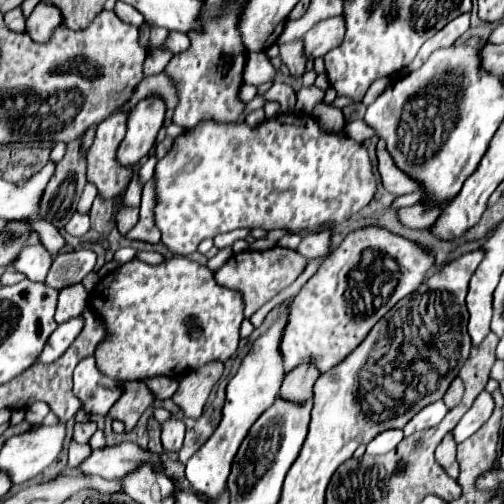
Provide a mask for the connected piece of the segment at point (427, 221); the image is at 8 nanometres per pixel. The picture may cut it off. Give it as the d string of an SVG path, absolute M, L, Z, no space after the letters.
M422 205L403 207L398 210L401 222L411 228L426 228L431 226L440 216L442 210L437 208L427 211Z

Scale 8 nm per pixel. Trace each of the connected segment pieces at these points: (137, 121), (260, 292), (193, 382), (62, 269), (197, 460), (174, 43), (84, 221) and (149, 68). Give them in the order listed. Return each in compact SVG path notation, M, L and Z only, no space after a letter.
M157 94L147 96L137 102L137 106L129 112L127 136L119 146L117 160L123 166L137 164L143 156L147 156L155 144L155 138L165 120L165 102Z
M271 248L265 252L239 252L233 254L215 274L215 282L227 288L235 288L245 296L245 316L255 314L265 302L269 302L275 294L279 294L283 288L287 288L289 284L293 284L293 280L303 272L305 262L301 262L299 254L295 254L295 250L287 250L287 248Z
M211 362L191 370L181 380L177 394L173 396L173 402L185 412L187 418L197 419L202 415L211 388L221 378L221 374L223 374L223 364Z
M75 250L69 254L61 254L53 260L53 266L47 274L45 284L61 290L81 282L95 266L95 252L91 250Z
M289 306L271 324L271 328L253 342L253 348L245 354L237 374L227 384L227 400L223 406L221 424L217 426L213 436L187 460L187 478L189 478L191 486L195 490L201 490L201 494L209 494L209 498L217 498L217 494L221 494L221 490L225 490L231 462L239 450L239 444L243 442L243 438L249 432L249 428L253 426L253 422L273 404L275 396L279 394L281 382L285 378L281 338L283 338L285 326L287 326L287 318L289 318Z
M175 31L169 32L169 40L167 40L167 44L165 44L167 50L173 50L173 52L185 52L189 46L190 40L186 34Z
M74 212L70 221L65 226L66 232L71 236L85 236L89 230L89 216Z
M152 49L147 54L143 65L144 76L147 77L162 72L173 55L170 51Z

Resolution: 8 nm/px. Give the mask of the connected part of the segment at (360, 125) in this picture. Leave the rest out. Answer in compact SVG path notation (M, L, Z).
M359 120L359 122L349 122L349 124L345 126L345 132L347 132L349 138L353 138L353 140L357 140L357 142L365 142L367 138L375 136L375 130L369 128L363 120Z

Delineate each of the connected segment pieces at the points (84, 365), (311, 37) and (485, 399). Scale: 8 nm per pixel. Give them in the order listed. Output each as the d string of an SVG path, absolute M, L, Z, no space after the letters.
M83 358L75 368L75 394L81 398L89 416L105 416L111 406L121 398L123 384L99 372L95 358Z
M341 16L323 20L315 24L305 36L303 36L303 56L305 60L315 60L319 56L325 56L329 50L333 50L337 44L341 44L345 22L341 22Z
M481 392L475 400L475 404L471 406L471 410L467 410L467 414L459 420L457 424L457 430L453 430L453 440L455 444L461 444L465 442L467 438L471 438L493 414L493 408L495 408L495 402L491 398L489 392Z

